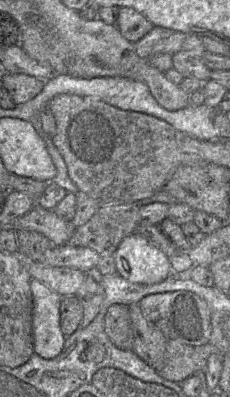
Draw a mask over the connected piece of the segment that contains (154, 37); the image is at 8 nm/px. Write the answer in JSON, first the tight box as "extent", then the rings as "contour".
{"extent":[134,26,187,59],"contour":[[[154,26],[145,36],[134,43],[134,46],[137,54],[144,59],[150,59],[159,53],[175,54],[182,50],[187,35],[181,31]]]}

